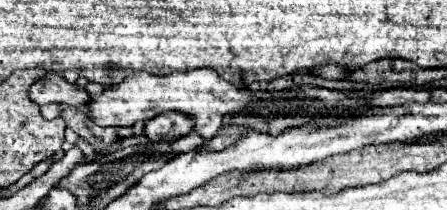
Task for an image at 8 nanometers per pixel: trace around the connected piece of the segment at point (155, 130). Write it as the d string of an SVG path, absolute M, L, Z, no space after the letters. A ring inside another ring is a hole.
M165 112L165 114L159 114L157 118L147 122L145 136L151 142L159 142L159 140L173 142L173 140L177 140L181 136L187 136L193 128L195 128L195 122L187 114Z

